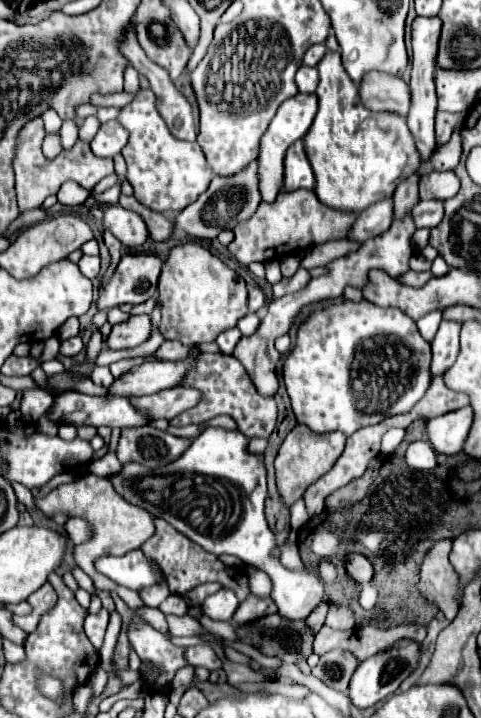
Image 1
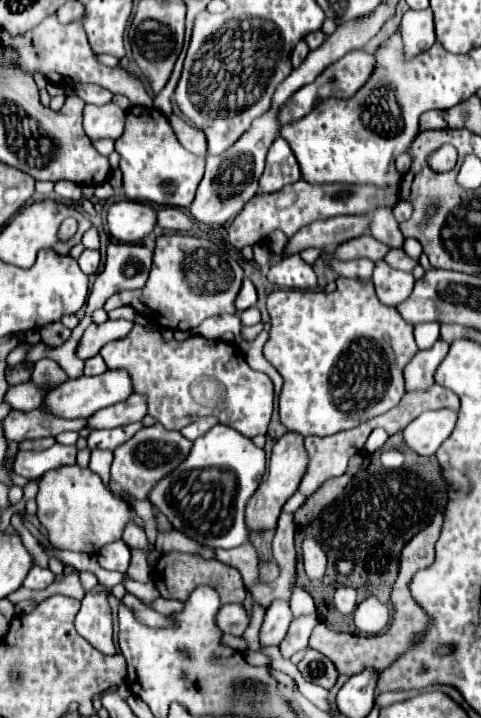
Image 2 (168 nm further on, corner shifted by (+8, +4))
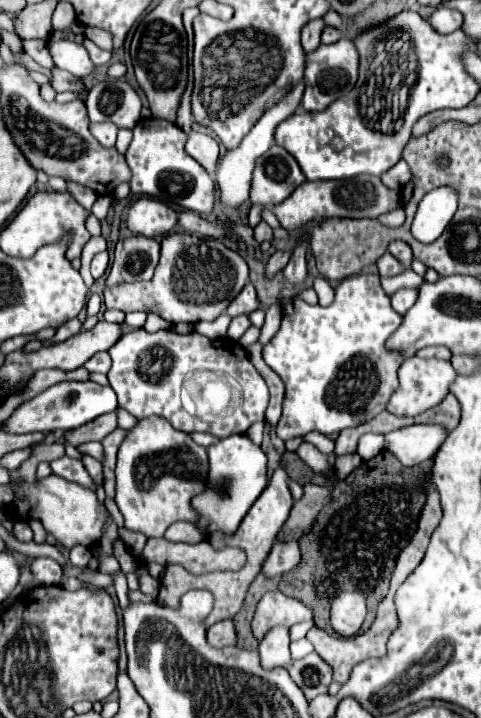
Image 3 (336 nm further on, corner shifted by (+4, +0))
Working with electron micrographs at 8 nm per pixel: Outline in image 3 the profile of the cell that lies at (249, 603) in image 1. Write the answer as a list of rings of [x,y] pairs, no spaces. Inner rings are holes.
[[[222,620],[206,630],[206,640],[212,648],[226,648],[236,644],[236,630],[232,620]]]

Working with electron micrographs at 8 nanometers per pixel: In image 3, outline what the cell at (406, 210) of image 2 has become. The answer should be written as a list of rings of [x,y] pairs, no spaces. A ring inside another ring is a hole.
[[[398,208],[398,210],[394,210],[394,212],[382,214],[382,216],[378,216],[378,222],[384,224],[384,226],[388,226],[388,228],[398,228],[398,226],[404,224],[404,210]]]

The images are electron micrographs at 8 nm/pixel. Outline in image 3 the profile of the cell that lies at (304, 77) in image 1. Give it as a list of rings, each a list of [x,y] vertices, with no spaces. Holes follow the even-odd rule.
[[[316,18],[316,20],[310,20],[304,28],[302,28],[302,48],[304,52],[312,52],[314,48],[318,48],[320,44],[320,34],[322,34],[322,28],[324,28],[324,20],[322,18]]]

